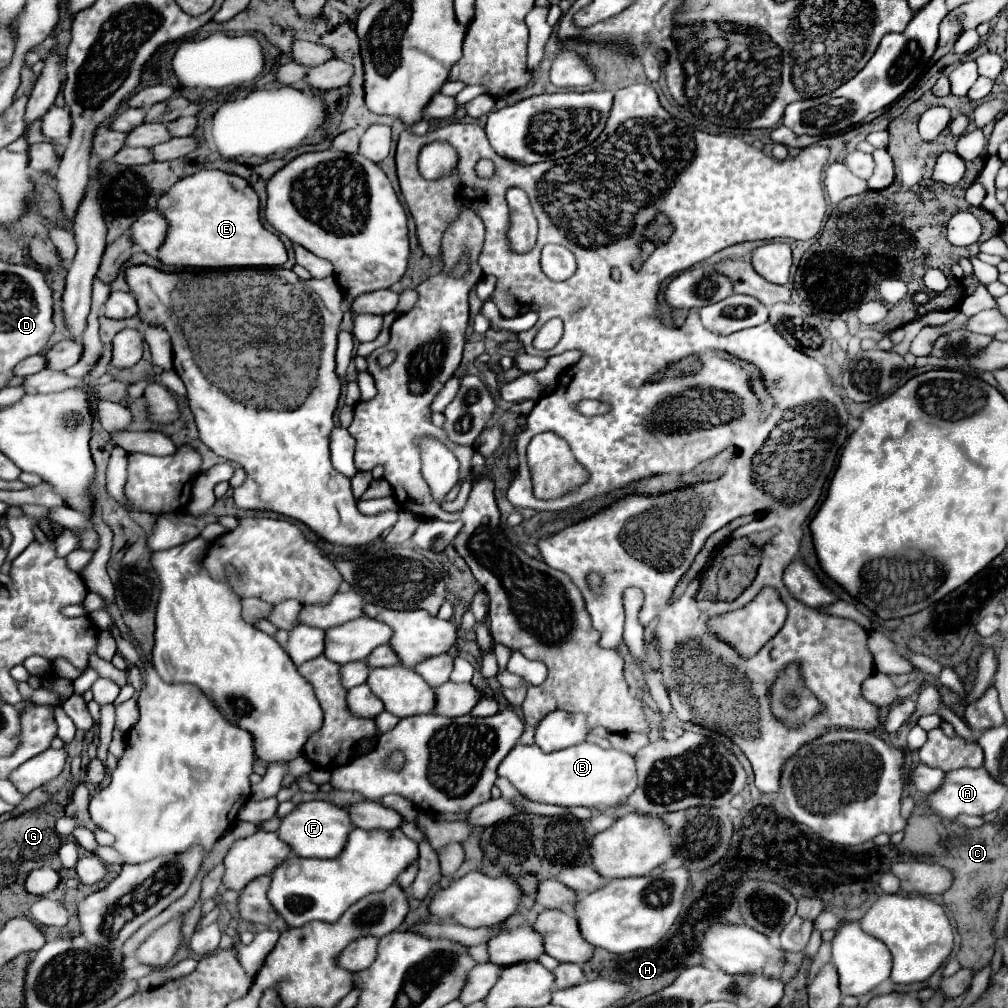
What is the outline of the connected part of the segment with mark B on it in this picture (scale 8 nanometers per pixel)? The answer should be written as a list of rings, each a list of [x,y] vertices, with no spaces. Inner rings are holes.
[[[516,744],[512,752],[500,762],[498,776],[510,780],[510,784],[526,798],[544,804],[558,806],[586,806],[586,808],[614,808],[622,806],[626,798],[636,790],[638,776],[634,758],[614,748],[600,748],[596,744],[576,744],[558,752],[542,752],[536,744]]]

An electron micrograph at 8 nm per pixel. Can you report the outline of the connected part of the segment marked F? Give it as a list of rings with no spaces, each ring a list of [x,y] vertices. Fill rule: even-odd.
[[[304,802],[292,814],[282,818],[278,836],[302,858],[334,858],[346,848],[348,834],[354,830],[346,808],[338,808],[330,802]]]

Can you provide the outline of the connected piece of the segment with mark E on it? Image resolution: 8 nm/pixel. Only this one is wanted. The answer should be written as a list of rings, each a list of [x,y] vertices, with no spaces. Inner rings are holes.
[[[202,170],[178,180],[158,202],[158,210],[170,220],[170,232],[158,256],[170,266],[194,268],[230,268],[230,266],[280,266],[288,260],[282,240],[268,232],[260,222],[260,198],[240,176],[222,170]]]

